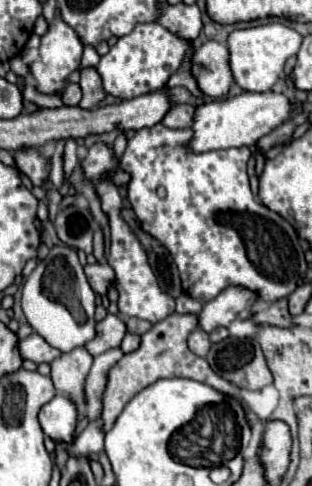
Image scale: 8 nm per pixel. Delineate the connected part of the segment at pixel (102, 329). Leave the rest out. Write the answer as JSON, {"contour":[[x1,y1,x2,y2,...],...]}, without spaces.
{"contour":[[108,314,104,320,96,324,96,336,90,342,86,342,86,350,92,356,98,356,114,346,120,346,124,334,126,334,126,324,122,322,122,318,116,314]]}

